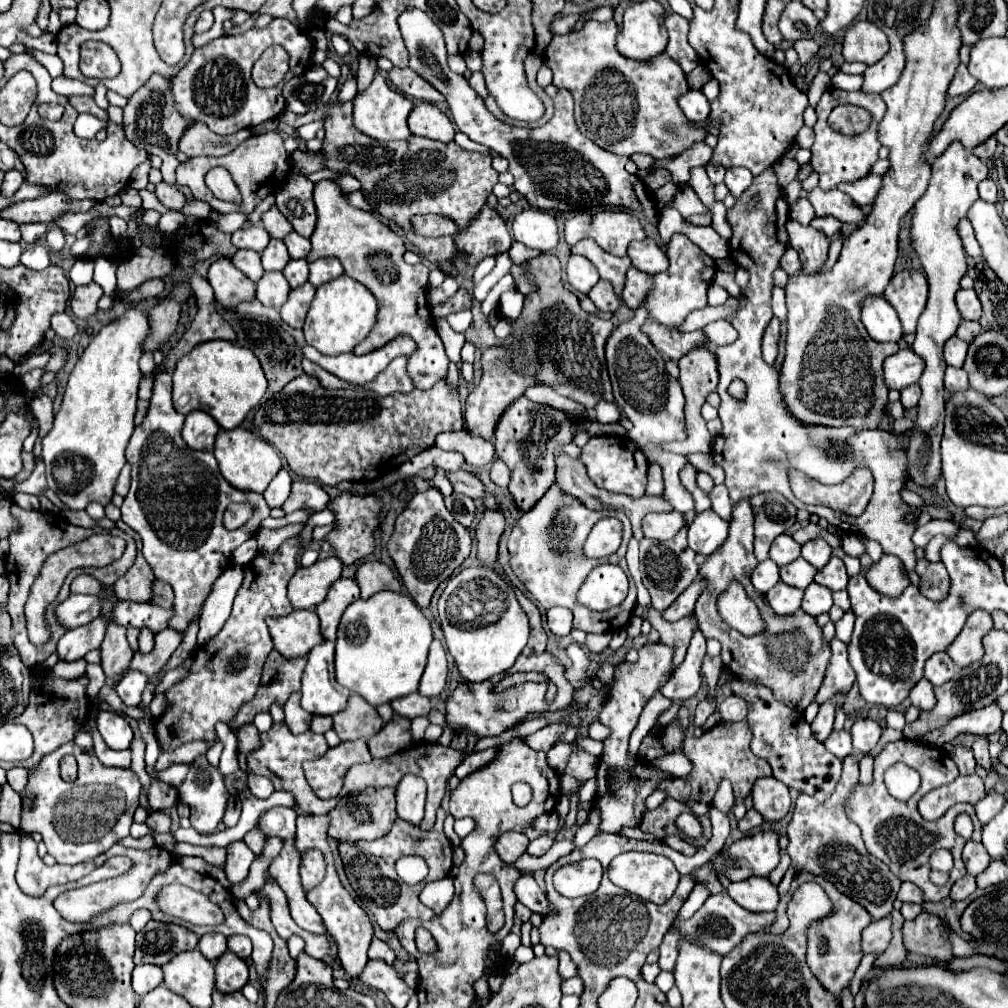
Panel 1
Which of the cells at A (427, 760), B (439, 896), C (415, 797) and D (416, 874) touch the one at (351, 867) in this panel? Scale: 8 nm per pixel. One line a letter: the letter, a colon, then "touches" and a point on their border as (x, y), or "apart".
A: touches (434, 821)
B: touches (424, 886)
C: touches (409, 823)
D: touches (405, 880)

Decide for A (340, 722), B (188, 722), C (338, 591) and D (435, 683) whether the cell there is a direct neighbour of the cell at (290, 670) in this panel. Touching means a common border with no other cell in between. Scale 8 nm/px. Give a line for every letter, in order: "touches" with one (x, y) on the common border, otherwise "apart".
A: apart
B: touches (257, 687)
C: apart
D: apart

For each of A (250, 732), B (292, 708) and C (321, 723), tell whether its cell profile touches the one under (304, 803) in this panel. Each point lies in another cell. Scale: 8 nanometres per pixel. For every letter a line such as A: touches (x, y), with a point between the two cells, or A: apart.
A: touches (255, 747)
B: touches (291, 731)
C: touches (315, 733)

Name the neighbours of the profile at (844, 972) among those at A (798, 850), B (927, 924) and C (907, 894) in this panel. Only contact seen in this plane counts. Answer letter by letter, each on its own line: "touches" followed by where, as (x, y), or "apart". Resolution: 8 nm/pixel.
A: touches (839, 890)
B: apart
C: apart

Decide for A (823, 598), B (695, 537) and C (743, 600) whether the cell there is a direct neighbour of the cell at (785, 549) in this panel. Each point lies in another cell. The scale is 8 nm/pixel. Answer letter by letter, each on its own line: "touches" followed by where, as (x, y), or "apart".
A: apart
B: apart
C: apart

